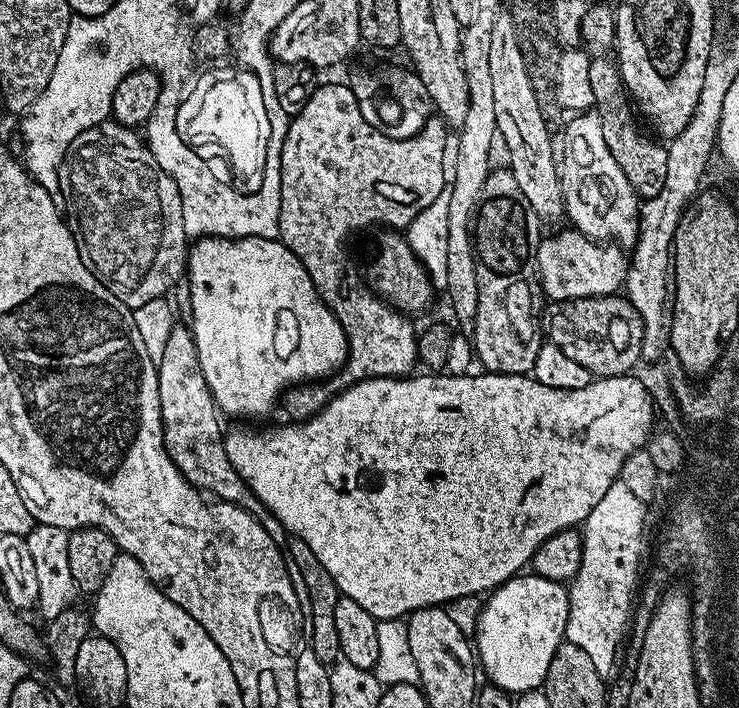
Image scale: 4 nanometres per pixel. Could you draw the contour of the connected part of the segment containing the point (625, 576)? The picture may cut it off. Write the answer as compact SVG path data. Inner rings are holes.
M614 483L598 501L598 506L582 525L580 569L568 593L567 643L582 646L598 674L606 682L615 681L622 660L622 645L630 632L636 579L641 579L640 555L644 552L644 512L646 505L622 483Z

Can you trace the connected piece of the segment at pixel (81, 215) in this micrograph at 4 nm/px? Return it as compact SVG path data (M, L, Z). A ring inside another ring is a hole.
M105 122L94 126L90 130L86 130L82 134L78 134L78 138L74 138L74 142L70 146L63 164L60 166L59 195L61 201L68 200L68 208L66 204L66 216L74 225L74 232L78 237L80 246L80 256L83 258L84 263L108 287L110 294L114 294L114 298L118 298L118 302L122 302L133 310L141 308L143 304L150 302L154 298L168 296L171 293L171 288L179 280L182 280L182 277L185 275L190 247L190 237L186 234L186 226L182 222L182 198L178 194L178 186L174 182L174 178L170 178L170 174L166 174L166 170L162 170L162 166L158 166L158 162L151 150L148 149L147 143L141 137L139 140L136 135L137 133L133 129L123 128L121 124L115 122Z

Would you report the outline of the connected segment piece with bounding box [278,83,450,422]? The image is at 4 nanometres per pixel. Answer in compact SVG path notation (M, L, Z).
M347 83L344 84L324 84L321 86L313 87L312 95L304 101L302 110L296 115L291 117L288 125L288 133L286 134L286 142L282 146L282 166L280 167L280 235L278 239L287 246L290 251L302 262L302 266L306 266L306 274L310 274L310 282L314 282L314 286L318 290L318 294L322 298L322 302L334 314L334 318L338 318L338 322L342 326L342 330L346 334L346 342L348 343L348 358L344 361L342 367L333 375L319 381L309 382L302 385L293 385L280 399L281 409L284 408L287 416L291 421L299 422L301 420L308 420L310 417L315 416L333 400L339 392L344 392L350 386L354 386L363 380L370 378L382 378L383 376L395 376L397 378L404 378L413 371L412 367L417 367L417 329L412 329L412 324L405 313L395 309L386 300L380 299L379 296L373 294L371 291L364 290L360 293L360 284L362 288L362 280L352 273L352 268L348 265L348 256L344 253L344 243L348 240L348 235L351 232L356 232L359 228L368 228L372 223L380 224L376 226L383 226L388 230L404 230L407 229L408 223L413 220L422 210L426 210L426 206L430 206L430 202L434 202L434 198L438 198L438 194L445 191L446 183L442 176L442 150L445 149L445 141L450 128L444 120L440 118L431 118L424 124L416 135L406 137L404 139L392 139L374 126L373 121L368 121L369 117L366 115L363 108L360 106L360 101L356 99L356 95L352 93L351 87Z

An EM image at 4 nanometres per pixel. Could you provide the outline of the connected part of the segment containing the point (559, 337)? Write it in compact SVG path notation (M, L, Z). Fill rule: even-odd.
M620 294L549 303L543 310L542 331L547 343L558 346L562 354L574 358L578 366L586 366L596 378L622 376L641 363L644 323L638 310Z

